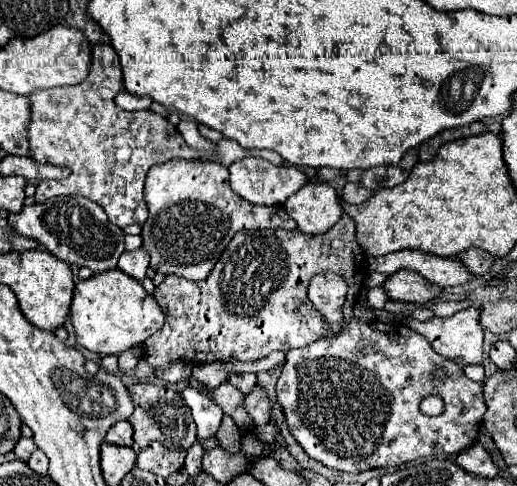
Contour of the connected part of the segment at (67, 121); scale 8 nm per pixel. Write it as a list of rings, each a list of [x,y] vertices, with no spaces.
[[[107,43],[93,45],[91,53],[91,71],[89,77],[73,87],[57,87],[57,89],[39,89],[31,93],[31,125],[29,125],[29,141],[31,141],[31,157],[41,163],[63,165],[71,169],[71,175],[61,181],[41,181],[37,185],[35,201],[45,203],[57,195],[83,195],[97,205],[101,205],[111,223],[117,227],[125,227],[131,223],[143,225],[147,219],[147,203],[143,199],[143,183],[147,171],[155,163],[165,163],[169,159],[201,159],[207,161],[205,153],[189,147],[175,125],[171,125],[165,117],[153,111],[123,111],[115,105],[115,95],[121,89],[121,65],[119,55]]]

